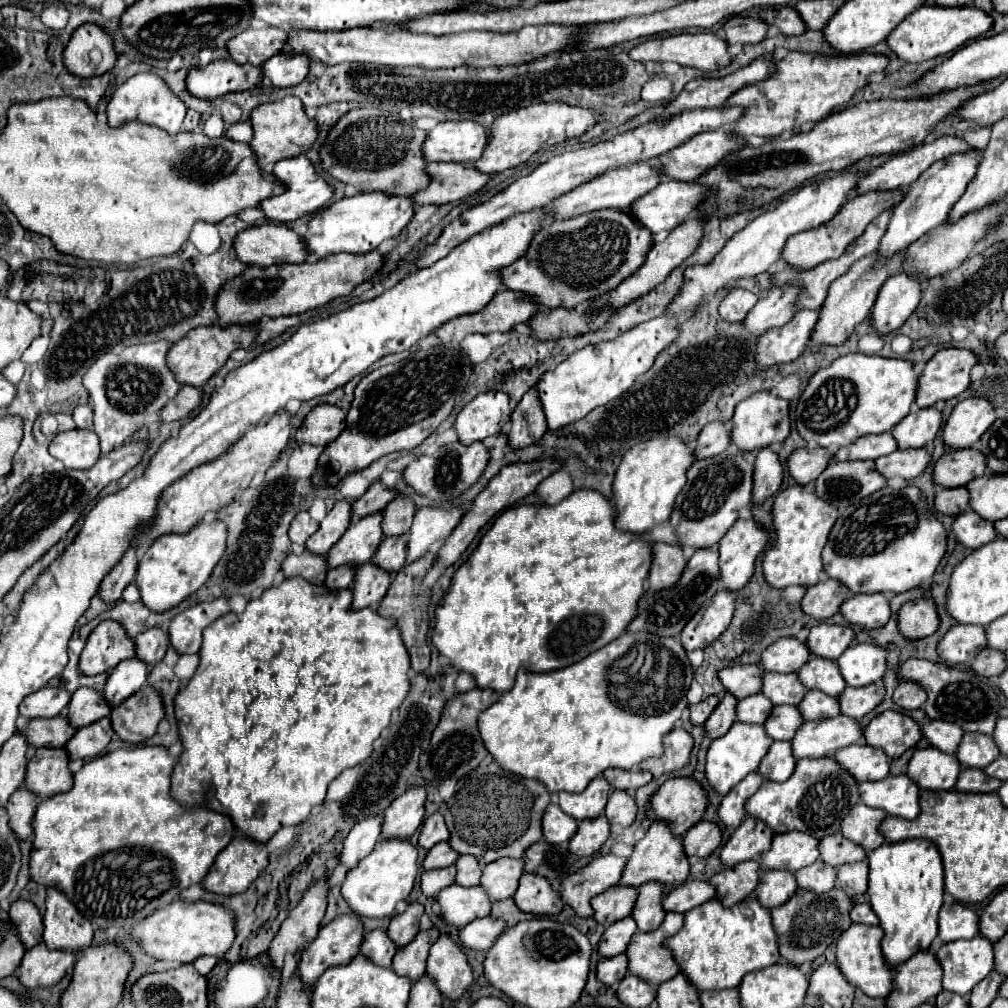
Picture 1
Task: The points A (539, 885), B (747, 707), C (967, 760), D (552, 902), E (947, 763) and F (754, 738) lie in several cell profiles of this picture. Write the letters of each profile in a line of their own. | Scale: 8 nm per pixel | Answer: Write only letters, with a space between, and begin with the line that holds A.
A D
B
C
E
F

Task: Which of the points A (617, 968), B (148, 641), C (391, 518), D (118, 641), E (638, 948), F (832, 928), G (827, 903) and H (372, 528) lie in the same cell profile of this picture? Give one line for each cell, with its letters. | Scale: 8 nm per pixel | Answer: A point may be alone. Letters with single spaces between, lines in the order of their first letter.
A
B
C
D
E
F G
H

